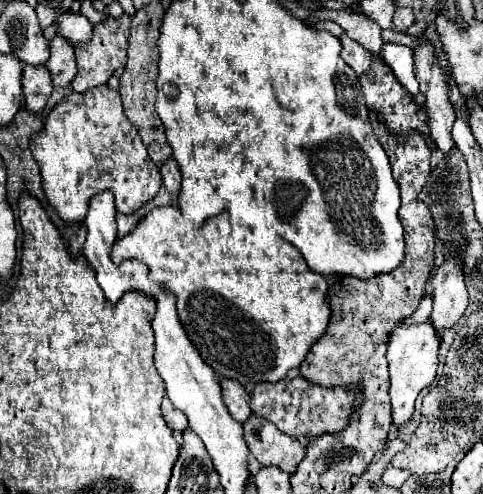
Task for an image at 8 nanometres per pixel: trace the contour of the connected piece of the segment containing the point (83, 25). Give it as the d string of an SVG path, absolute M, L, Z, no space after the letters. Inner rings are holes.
M60 13L58 15L58 33L62 33L72 45L84 43L92 37L92 23L80 13Z

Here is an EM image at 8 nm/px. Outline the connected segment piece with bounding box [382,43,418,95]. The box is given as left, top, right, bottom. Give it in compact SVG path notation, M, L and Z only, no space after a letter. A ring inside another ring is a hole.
M384 43L382 45L382 55L384 55L384 63L392 69L392 73L400 81L400 85L410 95L418 95L418 81L416 81L416 75L414 75L412 49L404 47L404 45Z

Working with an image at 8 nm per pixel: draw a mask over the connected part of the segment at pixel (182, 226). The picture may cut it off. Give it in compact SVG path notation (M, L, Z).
M166 205L166 207L154 207L146 217L140 219L140 223L122 239L114 241L112 247L112 261L120 263L124 259L138 259L144 265L148 265L150 273L148 277L162 285L168 293L172 293L176 297L176 309L178 309L178 317L180 323L188 335L188 339L192 341L192 345L198 349L198 353L202 355L202 359L220 375L220 377L230 377L236 379L238 383L246 385L246 383L262 383L262 381L280 381L286 377L286 373L292 367L298 367L306 353L310 351L312 343L326 331L328 321L330 321L330 307L326 305L326 293L328 293L328 285L324 281L324 277L320 273L314 273L306 263L304 257L284 239L276 237L276 239L256 239L252 237L252 231L240 223L204 223L202 231L194 229L192 225L188 225L190 221L182 215L178 205Z

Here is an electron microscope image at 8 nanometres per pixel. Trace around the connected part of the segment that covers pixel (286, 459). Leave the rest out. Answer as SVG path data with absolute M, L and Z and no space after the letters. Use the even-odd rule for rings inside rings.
M250 415L242 427L248 449L260 465L276 465L290 475L296 473L296 467L306 455L304 445L298 439L292 439L258 415Z

